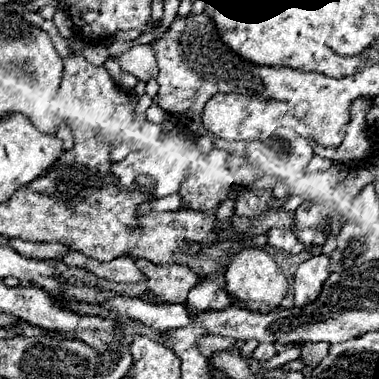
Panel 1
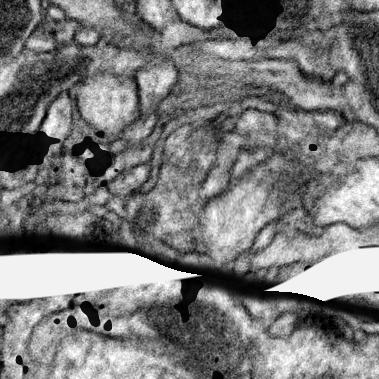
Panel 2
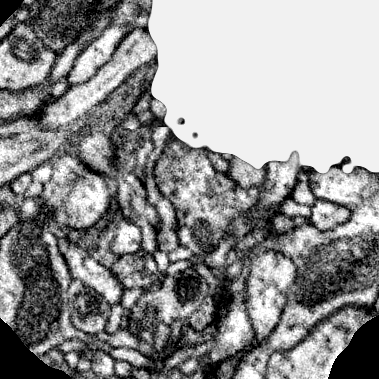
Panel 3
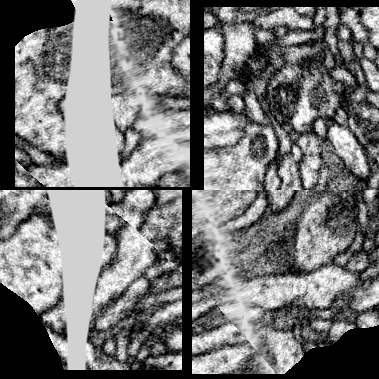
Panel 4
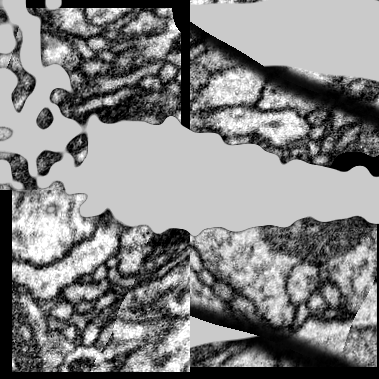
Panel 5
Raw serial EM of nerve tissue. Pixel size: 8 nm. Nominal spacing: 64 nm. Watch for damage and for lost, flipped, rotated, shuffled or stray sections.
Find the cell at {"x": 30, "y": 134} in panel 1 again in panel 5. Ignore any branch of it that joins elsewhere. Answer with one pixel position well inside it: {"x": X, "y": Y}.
{"x": 40, "y": 216}

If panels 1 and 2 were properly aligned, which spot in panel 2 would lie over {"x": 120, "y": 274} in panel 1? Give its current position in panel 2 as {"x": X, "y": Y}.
{"x": 234, "y": 101}

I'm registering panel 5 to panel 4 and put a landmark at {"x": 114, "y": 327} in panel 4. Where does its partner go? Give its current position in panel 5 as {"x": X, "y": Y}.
{"x": 73, "y": 303}

